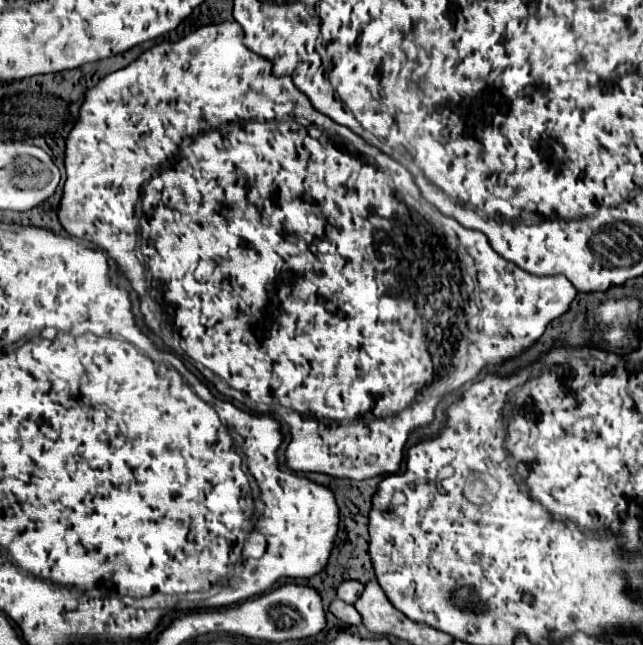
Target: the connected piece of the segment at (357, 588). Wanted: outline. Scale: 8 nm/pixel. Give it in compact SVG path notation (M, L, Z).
M344 581L338 587L338 599L346 601L346 603L356 603L360 599L362 591L364 591L364 585L360 581Z

